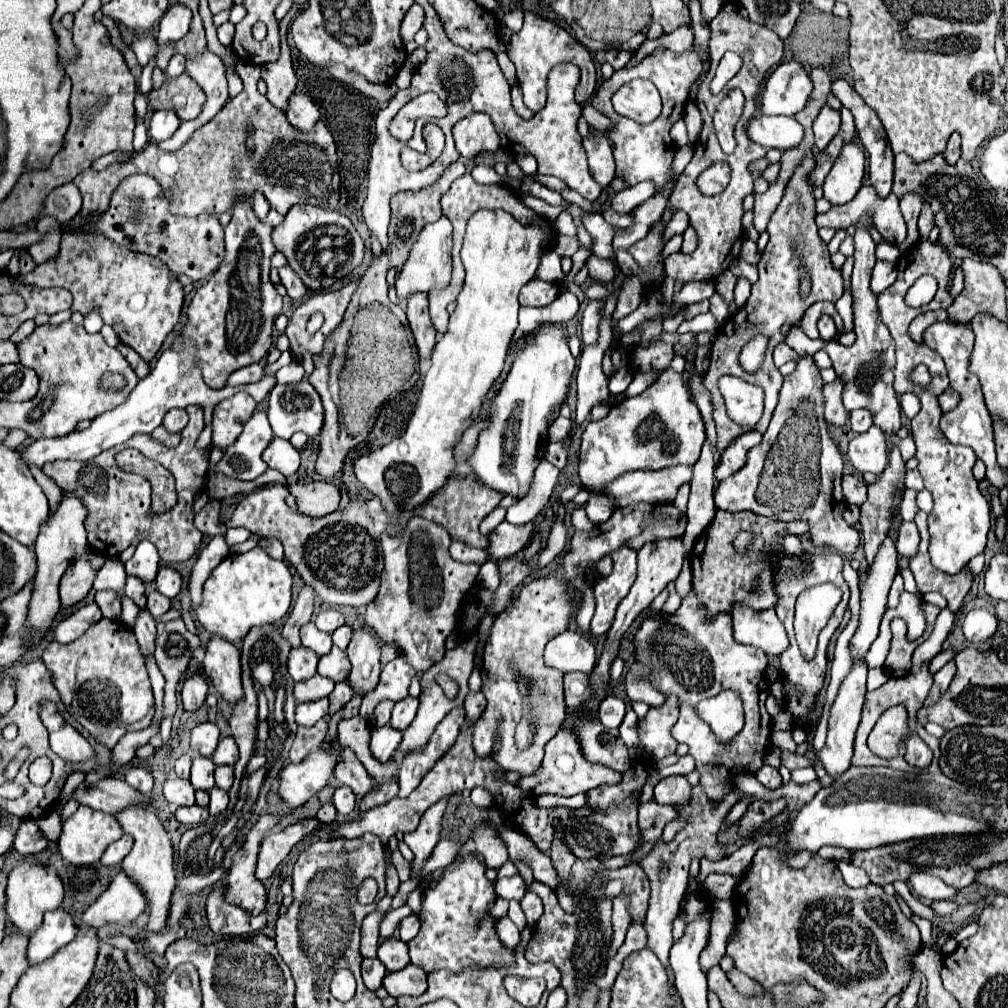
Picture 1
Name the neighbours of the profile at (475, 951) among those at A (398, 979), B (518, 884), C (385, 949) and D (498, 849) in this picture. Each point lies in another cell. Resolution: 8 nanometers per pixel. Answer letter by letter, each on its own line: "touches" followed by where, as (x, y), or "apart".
A: touches (419, 966)
B: touches (494, 889)
C: touches (408, 953)
D: touches (465, 856)

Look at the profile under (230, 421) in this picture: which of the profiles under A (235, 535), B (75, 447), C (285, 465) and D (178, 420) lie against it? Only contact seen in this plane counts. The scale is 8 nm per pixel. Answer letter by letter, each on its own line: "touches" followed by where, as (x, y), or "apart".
A: apart
B: touches (232, 396)
C: apart
D: apart

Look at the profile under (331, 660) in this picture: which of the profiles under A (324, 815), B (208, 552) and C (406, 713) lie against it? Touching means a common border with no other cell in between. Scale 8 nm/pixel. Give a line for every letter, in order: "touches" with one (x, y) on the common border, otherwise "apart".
A: apart
B: apart
C: apart

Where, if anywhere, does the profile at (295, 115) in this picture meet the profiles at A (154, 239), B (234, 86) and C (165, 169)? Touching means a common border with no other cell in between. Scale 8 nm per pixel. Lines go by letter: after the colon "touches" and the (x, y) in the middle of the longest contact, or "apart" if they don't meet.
A: apart
B: apart
C: touches (299, 129)

